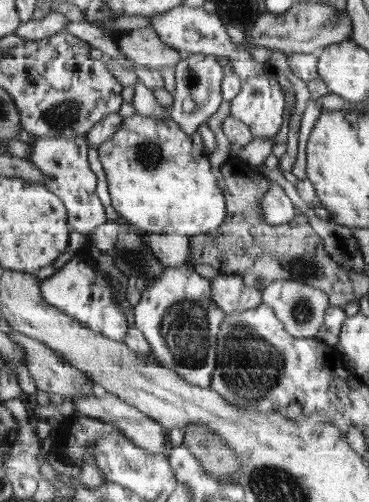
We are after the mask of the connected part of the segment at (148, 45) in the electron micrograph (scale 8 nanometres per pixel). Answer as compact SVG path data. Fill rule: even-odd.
M138 28L123 31L116 43L127 58L151 70L160 69L166 65L176 66L186 55L178 49L167 45L154 28Z

